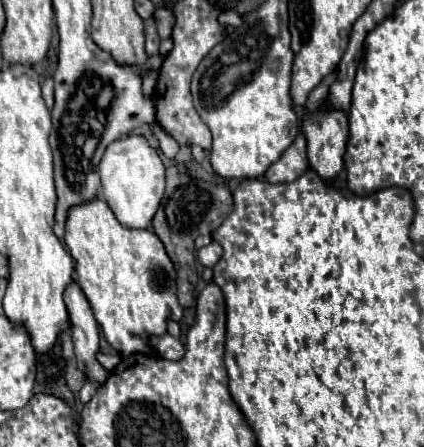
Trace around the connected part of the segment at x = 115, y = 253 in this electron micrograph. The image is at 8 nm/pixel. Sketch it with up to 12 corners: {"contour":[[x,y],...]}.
{"contour":[[103,200],[69,210],[65,244],[121,356],[181,320],[177,270],[151,230]]}

